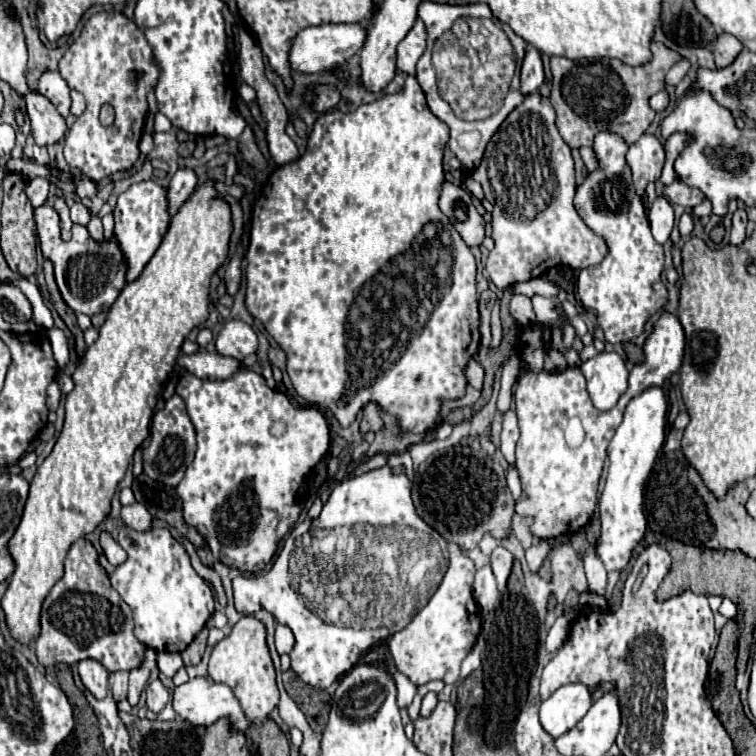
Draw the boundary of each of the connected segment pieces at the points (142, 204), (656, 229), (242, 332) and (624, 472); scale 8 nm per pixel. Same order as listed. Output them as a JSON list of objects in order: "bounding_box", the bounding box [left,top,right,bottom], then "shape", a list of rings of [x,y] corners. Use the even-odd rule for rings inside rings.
[{"bounding_box":[114,182,168,282],"shape":[[[138,182],[138,184],[132,184],[120,198],[118,198],[118,204],[114,208],[114,220],[116,220],[116,226],[114,226],[114,234],[118,238],[118,244],[126,256],[126,262],[128,262],[128,282],[136,280],[144,266],[148,264],[148,260],[154,256],[154,252],[158,250],[164,234],[166,234],[166,228],[168,228],[168,212],[166,212],[166,188],[156,184],[156,182]]]},{"bounding_box":[648,198,674,244],"shape":[[[656,198],[652,204],[652,210],[648,212],[650,230],[658,244],[664,244],[670,238],[672,226],[674,226],[674,210],[672,204],[666,198]]]},{"bounding_box":[216,320,258,360],"shape":[[[242,320],[226,322],[216,338],[216,350],[222,356],[230,356],[236,360],[242,360],[254,354],[256,348],[258,348],[256,332]]]},{"bounding_box":[598,386,668,570],"shape":[[[652,386],[644,390],[636,398],[632,398],[624,410],[624,420],[618,426],[610,446],[608,446],[608,478],[600,498],[600,522],[602,534],[598,540],[598,556],[602,558],[606,570],[622,570],[630,558],[634,548],[644,536],[646,518],[642,512],[644,502],[644,482],[654,466],[654,460],[664,444],[666,436],[666,410],[668,402],[662,388]]]}]

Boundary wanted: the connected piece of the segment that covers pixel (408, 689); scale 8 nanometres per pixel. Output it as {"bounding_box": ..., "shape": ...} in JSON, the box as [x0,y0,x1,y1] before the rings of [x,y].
{"bounding_box":[388,666,416,708],"shape":[[[388,666],[394,680],[396,680],[396,688],[398,688],[398,706],[400,708],[408,708],[412,704],[412,698],[416,696],[416,686],[398,670],[394,670],[394,666]]]}

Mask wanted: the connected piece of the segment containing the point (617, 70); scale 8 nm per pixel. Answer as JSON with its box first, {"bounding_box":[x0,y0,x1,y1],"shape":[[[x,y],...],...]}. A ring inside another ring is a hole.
{"bounding_box":[550,42,682,148],"shape":[[[652,42],[652,62],[646,66],[628,66],[616,58],[600,60],[570,60],[570,58],[552,58],[552,90],[550,102],[556,110],[556,124],[570,148],[592,146],[594,136],[600,130],[614,132],[622,140],[636,142],[650,122],[654,120],[654,110],[648,100],[664,90],[664,76],[672,64],[682,60],[682,56],[660,42]]]}

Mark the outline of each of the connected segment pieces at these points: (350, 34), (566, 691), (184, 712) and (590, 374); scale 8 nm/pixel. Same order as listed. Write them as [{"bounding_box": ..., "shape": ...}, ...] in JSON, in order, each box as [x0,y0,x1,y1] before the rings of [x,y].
[{"bounding_box":[290,24,368,74],"shape":[[[322,24],[322,26],[304,28],[294,38],[294,44],[292,44],[292,50],[290,50],[292,70],[302,72],[302,74],[336,70],[336,68],[344,66],[354,54],[360,52],[366,36],[368,36],[368,30],[362,24]]]},{"bounding_box":[540,684,592,738],"shape":[[[584,684],[562,686],[540,706],[542,728],[552,738],[558,738],[568,730],[572,730],[584,718],[590,706],[592,696]]]},{"bounding_box":[174,678,250,734],"shape":[[[192,678],[190,682],[178,686],[174,692],[174,710],[178,712],[178,716],[182,720],[190,722],[192,726],[210,726],[218,718],[226,718],[230,722],[230,732],[246,734],[246,730],[250,726],[234,692],[226,684],[216,684],[210,678]]]},{"bounding_box":[582,352,628,412],"shape":[[[602,352],[582,364],[588,392],[594,406],[602,412],[616,406],[628,388],[628,368],[616,352]]]}]

